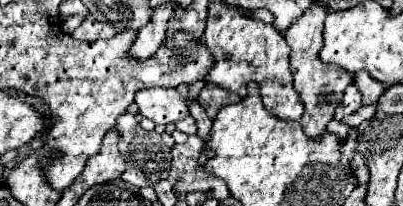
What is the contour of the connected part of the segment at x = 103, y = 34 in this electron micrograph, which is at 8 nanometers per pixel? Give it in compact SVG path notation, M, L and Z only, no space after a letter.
M88 16L76 30L74 30L74 38L76 40L84 40L84 42L94 42L100 38L112 38L116 34L114 28L110 28L110 24L102 24L98 20L94 20L92 16Z

